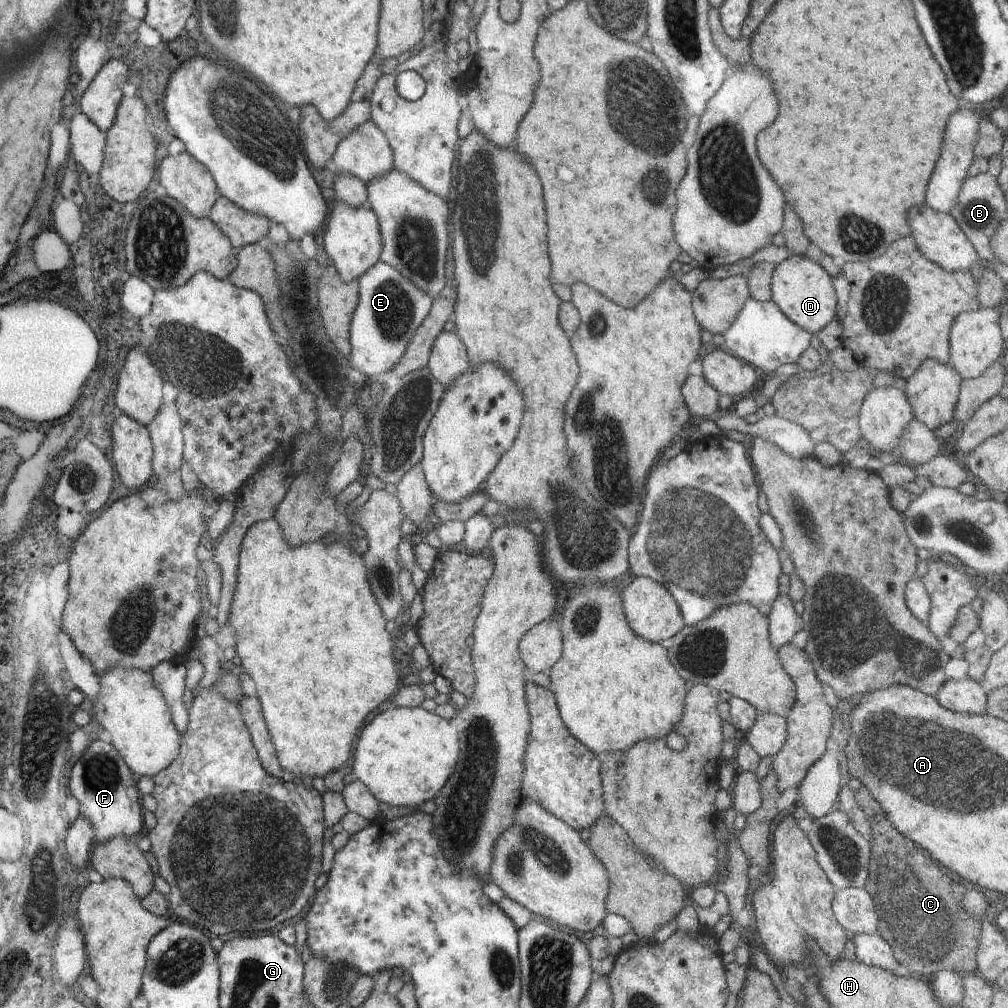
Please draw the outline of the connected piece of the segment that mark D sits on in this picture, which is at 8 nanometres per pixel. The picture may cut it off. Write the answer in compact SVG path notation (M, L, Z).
M793 255L774 268L771 279L772 301L800 329L817 335L836 318L837 297L832 277L808 256Z

